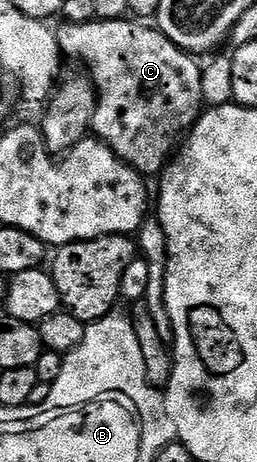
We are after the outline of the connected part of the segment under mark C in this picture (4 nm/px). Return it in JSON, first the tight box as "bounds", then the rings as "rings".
{"bounds":[57,18,205,178],"rings":[[[124,18],[121,20],[101,20],[93,19],[84,24],[68,24],[66,22],[60,23],[57,28],[57,35],[59,37],[59,49],[63,51],[64,57],[68,61],[84,60],[87,63],[86,71],[91,77],[92,84],[95,85],[95,113],[91,119],[91,132],[94,133],[98,139],[103,143],[108,144],[111,149],[117,154],[117,158],[121,158],[129,166],[133,166],[139,172],[143,173],[144,177],[152,178],[158,177],[163,169],[167,167],[169,161],[172,159],[173,153],[180,147],[181,141],[186,137],[187,133],[195,125],[195,121],[199,119],[201,113],[205,108],[205,101],[203,99],[203,74],[204,69],[199,68],[199,64],[194,55],[190,52],[184,52],[183,49],[178,48],[164,32],[160,32],[158,27],[151,26],[146,28],[146,23],[136,22],[131,18]]]}

